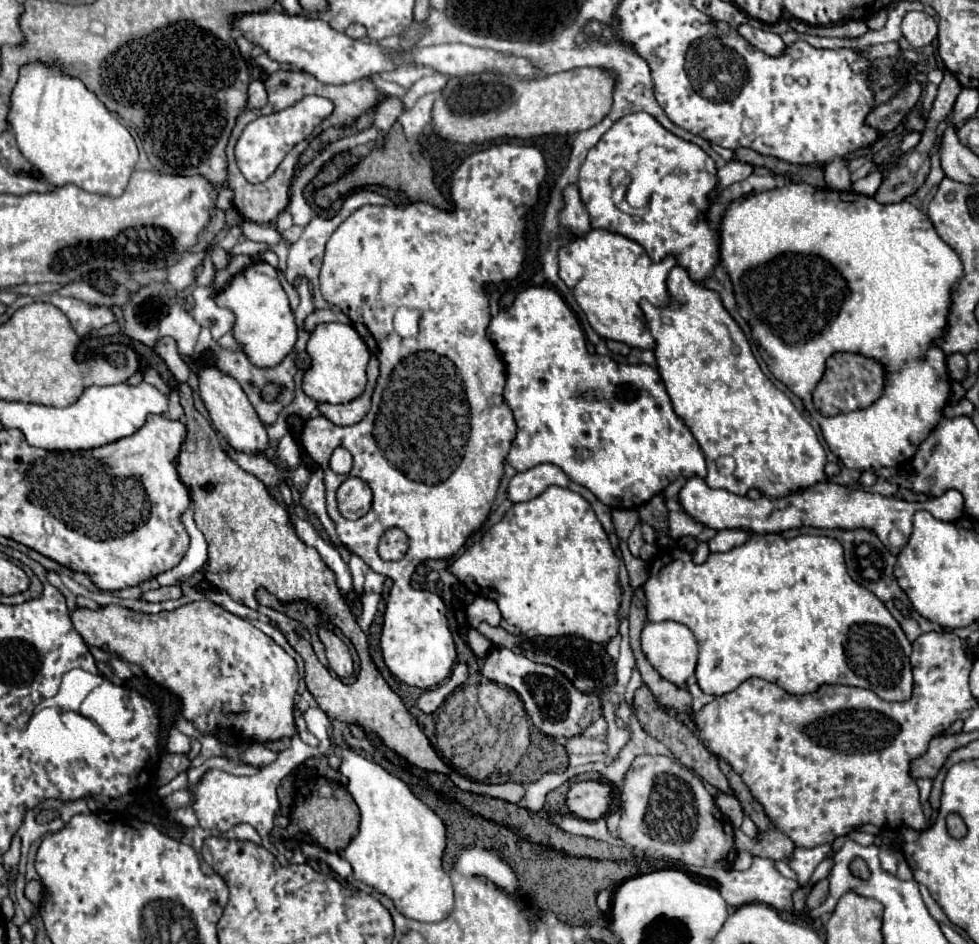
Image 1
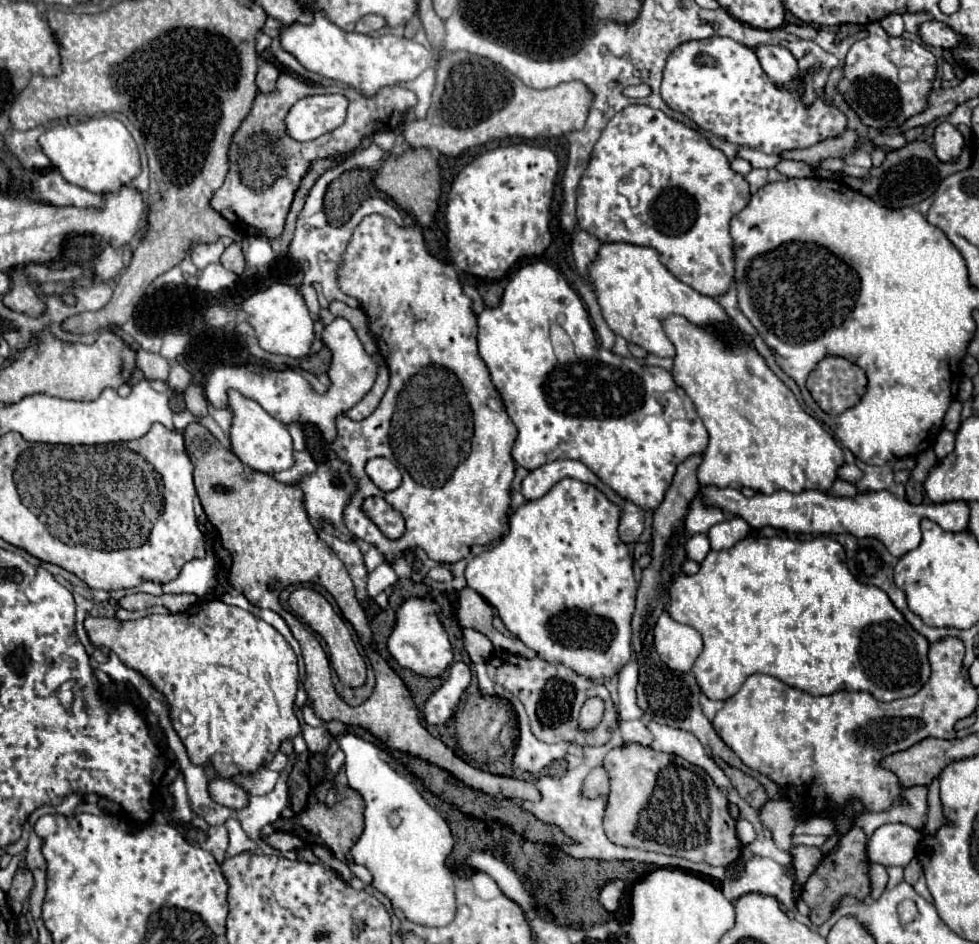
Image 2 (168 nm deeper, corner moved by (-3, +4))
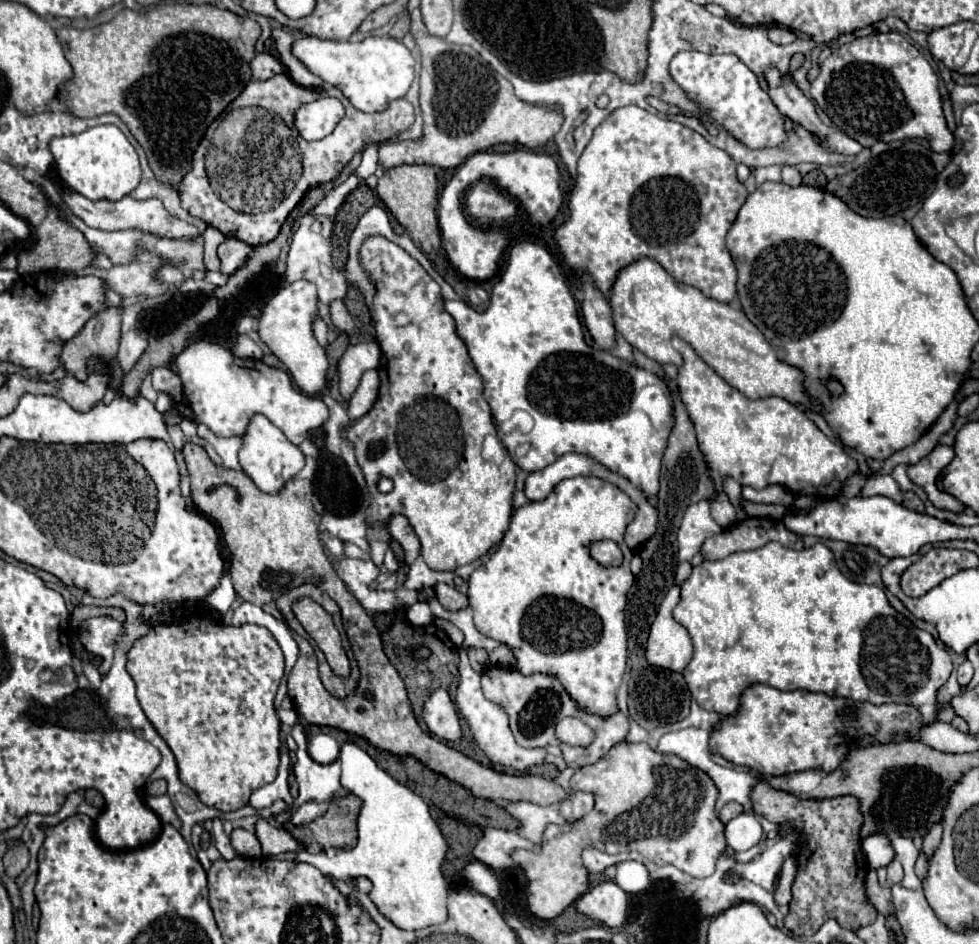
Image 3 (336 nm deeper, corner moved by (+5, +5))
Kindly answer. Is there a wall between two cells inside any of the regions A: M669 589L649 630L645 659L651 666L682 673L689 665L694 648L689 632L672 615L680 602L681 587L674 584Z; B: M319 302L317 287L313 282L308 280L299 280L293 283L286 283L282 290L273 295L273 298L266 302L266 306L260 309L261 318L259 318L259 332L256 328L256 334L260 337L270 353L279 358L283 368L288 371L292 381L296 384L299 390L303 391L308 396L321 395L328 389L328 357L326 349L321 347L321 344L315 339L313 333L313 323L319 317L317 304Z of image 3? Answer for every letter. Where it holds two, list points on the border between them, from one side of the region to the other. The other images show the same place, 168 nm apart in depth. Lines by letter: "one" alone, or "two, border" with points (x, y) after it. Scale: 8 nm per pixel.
A: one
B: one

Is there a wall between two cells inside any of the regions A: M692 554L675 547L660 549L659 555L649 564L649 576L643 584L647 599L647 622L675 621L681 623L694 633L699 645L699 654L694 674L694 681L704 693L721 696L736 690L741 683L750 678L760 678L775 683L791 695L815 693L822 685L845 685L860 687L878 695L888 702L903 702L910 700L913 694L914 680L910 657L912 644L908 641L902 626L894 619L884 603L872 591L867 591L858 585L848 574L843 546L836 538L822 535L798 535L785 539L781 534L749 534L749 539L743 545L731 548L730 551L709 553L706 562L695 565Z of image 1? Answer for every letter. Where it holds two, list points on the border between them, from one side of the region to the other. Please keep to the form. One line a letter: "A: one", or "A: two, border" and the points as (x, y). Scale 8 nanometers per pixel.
A: one

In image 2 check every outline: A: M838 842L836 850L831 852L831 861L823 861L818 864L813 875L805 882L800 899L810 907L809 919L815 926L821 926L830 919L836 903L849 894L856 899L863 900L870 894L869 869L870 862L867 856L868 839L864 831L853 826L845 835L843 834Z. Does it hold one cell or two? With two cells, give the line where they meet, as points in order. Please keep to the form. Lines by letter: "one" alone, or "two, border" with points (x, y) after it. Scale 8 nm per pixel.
A: one

